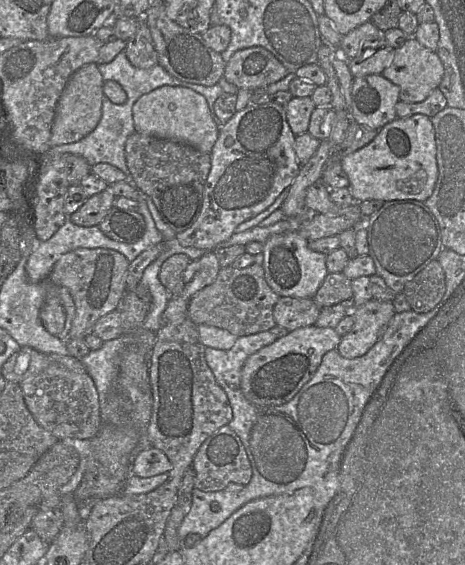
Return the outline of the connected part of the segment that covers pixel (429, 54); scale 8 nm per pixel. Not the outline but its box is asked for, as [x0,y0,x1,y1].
[382,36,444,102]

